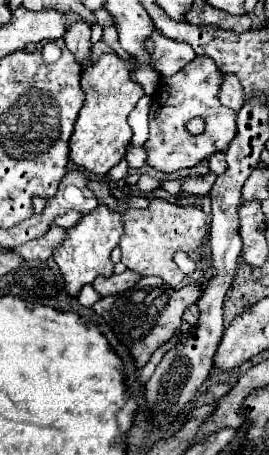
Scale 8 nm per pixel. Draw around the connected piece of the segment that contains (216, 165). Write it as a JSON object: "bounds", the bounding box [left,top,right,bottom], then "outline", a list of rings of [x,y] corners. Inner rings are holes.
{"bounds":[209,152,227,174],"outline":[[[217,152],[217,154],[213,154],[211,156],[211,160],[209,160],[209,170],[213,172],[213,174],[223,174],[225,172],[225,168],[227,168],[227,164],[225,164],[225,154],[223,152]]]}

